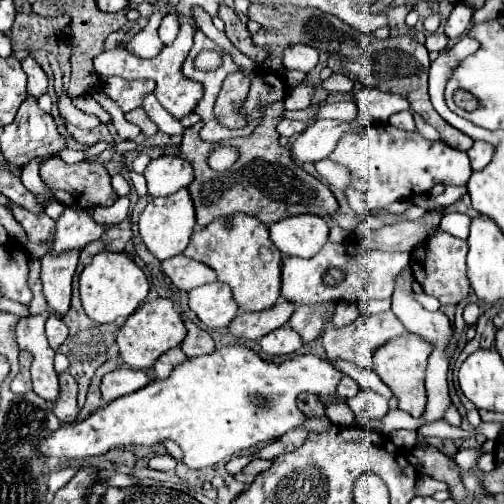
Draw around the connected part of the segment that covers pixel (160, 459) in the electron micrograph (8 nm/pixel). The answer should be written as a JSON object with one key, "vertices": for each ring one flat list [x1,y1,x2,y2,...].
{"vertices":[[160,454,160,456,154,456,150,460,150,468,154,468,154,470,166,470,166,472,174,472,176,464,178,462,170,454]]}

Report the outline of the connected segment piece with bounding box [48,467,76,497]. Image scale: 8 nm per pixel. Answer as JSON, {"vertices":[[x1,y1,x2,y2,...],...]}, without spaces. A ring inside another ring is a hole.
{"vertices":[[72,467,62,468,49,476,48,479,48,496,52,497,57,490,65,486,76,471]]}

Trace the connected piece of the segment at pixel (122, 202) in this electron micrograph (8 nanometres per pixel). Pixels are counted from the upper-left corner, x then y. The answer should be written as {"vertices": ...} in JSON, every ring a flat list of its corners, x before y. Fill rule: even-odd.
{"vertices":[[118,198,114,202,114,206,108,206,108,208,92,208,90,214,96,222,100,224,118,224,124,220,124,216,128,216,128,208,130,208,130,200,128,198]]}

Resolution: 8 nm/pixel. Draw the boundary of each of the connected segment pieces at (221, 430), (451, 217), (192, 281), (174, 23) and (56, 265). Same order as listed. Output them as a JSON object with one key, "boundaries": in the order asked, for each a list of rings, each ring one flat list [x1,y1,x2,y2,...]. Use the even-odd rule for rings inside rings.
{"boundaries":[[[226,346,220,350,214,350,208,356,188,358,166,380,154,380,148,386,136,390,134,394,128,394,124,398,116,398,104,408,98,408,90,418,82,422,62,424,60,430,50,434,44,442,40,442,40,454,46,458,56,460,76,460,86,456,100,456,108,452,110,448,132,448,132,446,156,446,164,442,166,438,174,440,182,450,182,462,190,468,208,468,222,460,230,460,232,456,260,444,260,442,272,442,286,434,292,428,306,426,308,432,326,430,330,426,328,418,306,418,298,406,296,396,300,392,312,392,320,398,334,396,336,386,340,382,342,374,326,360,320,360,318,356,306,354,296,356,292,360,286,360,282,364,270,364,264,362,258,354,254,354,246,346],[260,394,264,398,270,398,270,406,256,406,252,398]],[[454,212,454,214,444,214,440,220,440,230,456,236,456,238,466,238,470,232,470,216]],[[178,254,176,258,168,258,162,262,162,270,172,280,172,284,180,290,192,290,196,286,216,282,216,272,202,262,196,262,184,254]],[[176,12,168,14,168,16,162,20,158,34,160,34,160,38,162,38,164,44,172,44,172,40,174,40,176,34,178,34,178,26,180,26,180,20,178,20,178,14,176,14]],[[68,250,62,254,48,254,42,258,42,284,48,308,58,316,64,316,70,308,72,278,76,272,80,250]]]}

